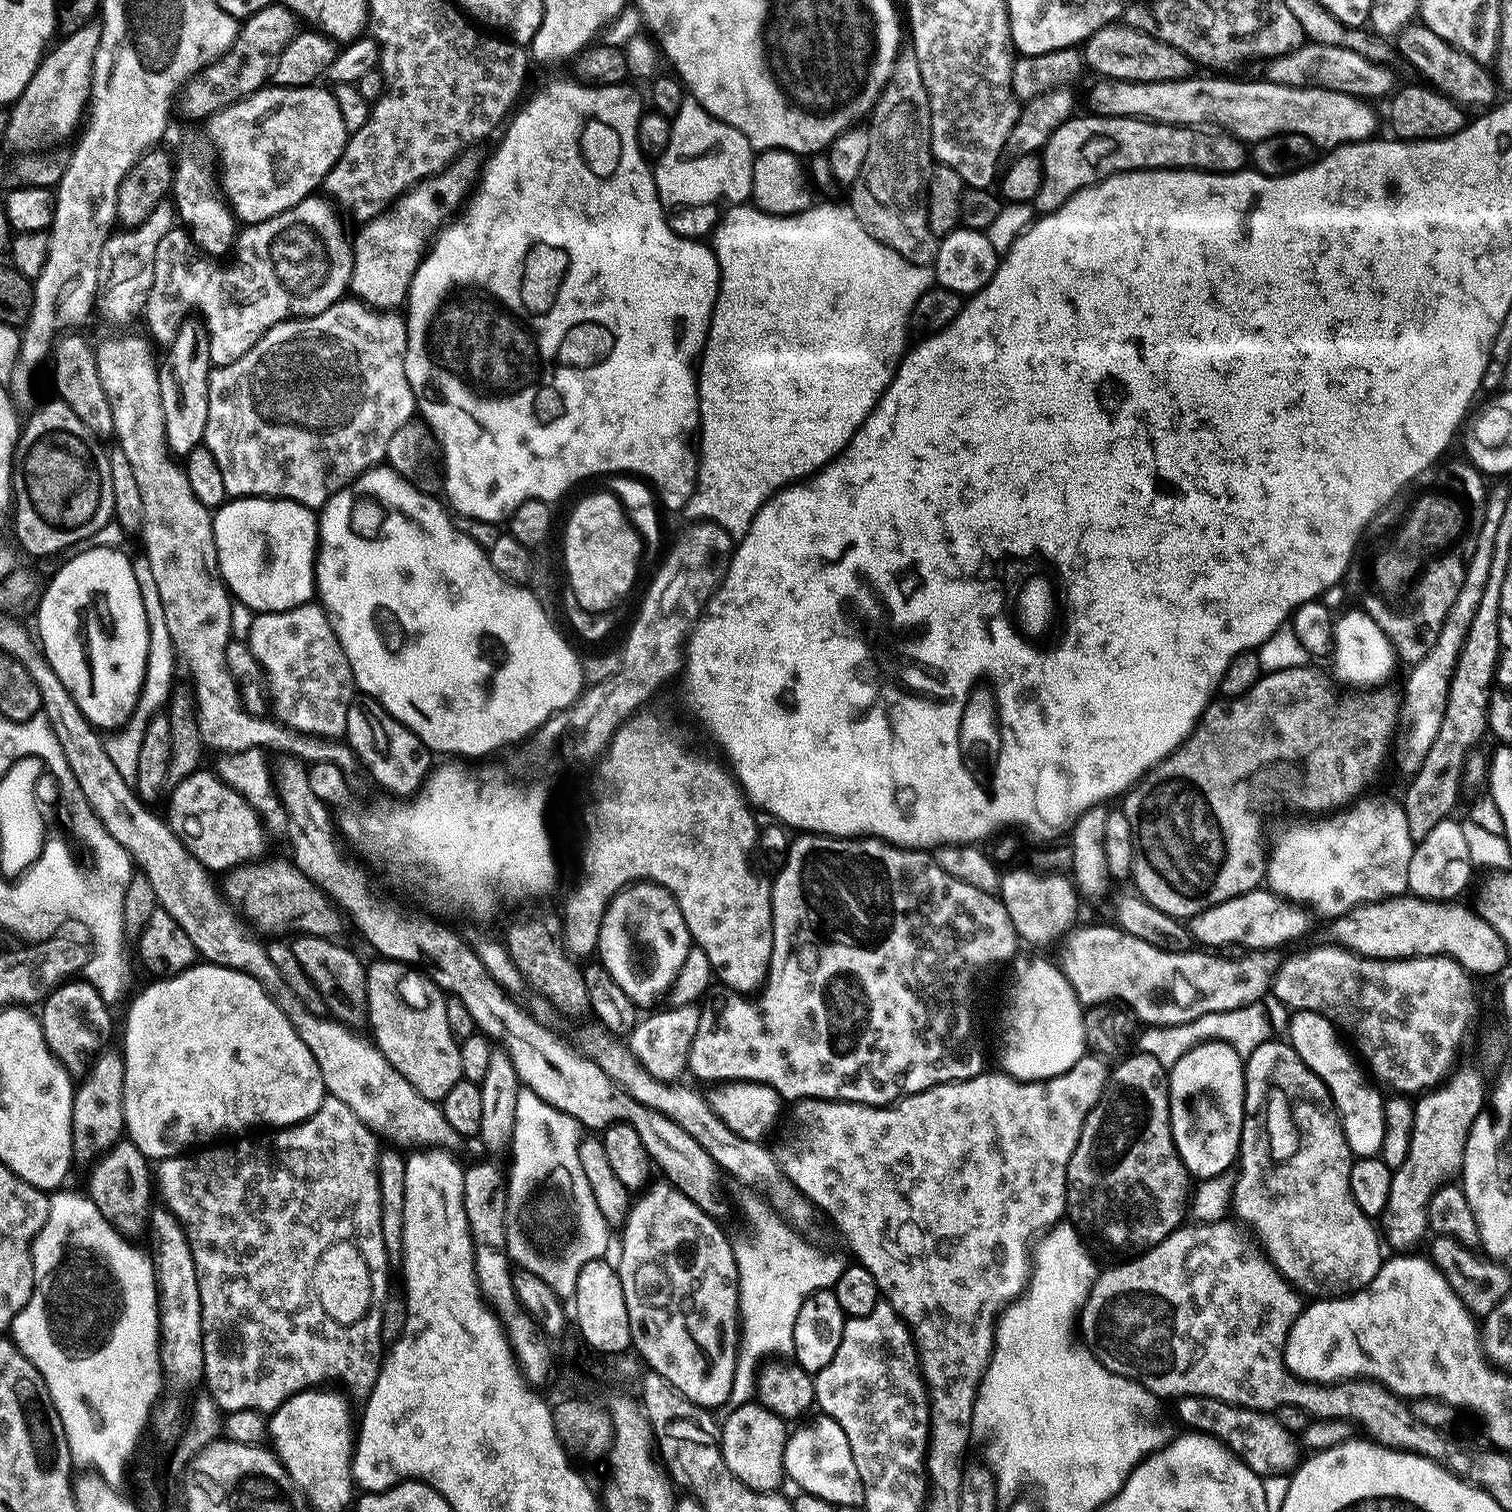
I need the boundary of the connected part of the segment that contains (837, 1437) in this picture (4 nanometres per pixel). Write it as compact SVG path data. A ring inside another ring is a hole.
M818 1414L817 1417L808 1425L796 1429L789 1435L787 1445L784 1448L783 1464L785 1475L794 1480L803 1492L814 1494L815 1497L824 1498L826 1501L839 1508L842 1505L860 1508L864 1505L865 1488L858 1475L858 1466L854 1463L854 1456L850 1452L849 1439L842 1426L838 1425L829 1416Z

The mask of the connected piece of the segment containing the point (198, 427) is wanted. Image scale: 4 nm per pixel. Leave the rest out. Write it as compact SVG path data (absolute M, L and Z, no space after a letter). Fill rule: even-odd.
M186 322L180 328L174 338L174 342L167 345L168 352L159 361L158 367L158 394L162 394L162 418L166 418L166 442L168 450L173 457L186 458L196 448L201 447L204 442L204 431L206 430L206 414L210 410L208 401L208 374L212 371L214 365L210 358L208 350L208 334L203 327L192 325L192 322Z

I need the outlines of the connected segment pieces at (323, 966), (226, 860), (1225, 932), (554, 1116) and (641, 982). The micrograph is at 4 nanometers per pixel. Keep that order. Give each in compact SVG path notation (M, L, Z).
M297 935L291 941L294 958L298 958L302 970L314 982L314 986L322 994L328 1012L340 1023L349 1026L363 1025L366 1020L366 964L360 961L344 944L335 939L307 935Z
M215 771L191 772L183 782L171 789L166 823L172 833L187 846L194 858L213 874L260 862L265 859L269 833L260 813L250 806L240 792L235 792Z
M1257 890L1230 898L1193 916L1190 921L1191 939L1197 945L1212 950L1219 950L1223 944L1240 944L1246 950L1277 950L1283 944L1302 939L1312 924L1311 918L1307 907L1277 896L1271 890Z
M521 1087L516 1107L516 1121L512 1131L512 1165L507 1165L506 1179L506 1251L508 1259L517 1269L534 1274L554 1290L561 1300L568 1302L575 1297L578 1274L586 1262L607 1257L610 1225L602 1216L598 1202L586 1182L586 1173L578 1163L578 1146L582 1129L570 1114L550 1106L529 1088Z
M637 882L617 892L615 900L609 902L600 927L598 960L632 997L633 1004L643 1006L670 987L689 947L690 937L680 919L678 902L659 884Z

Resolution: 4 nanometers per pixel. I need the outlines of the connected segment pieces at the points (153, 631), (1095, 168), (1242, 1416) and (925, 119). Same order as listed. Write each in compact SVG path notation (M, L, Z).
M143 556L135 557L132 560L134 578L137 579L139 594L142 597L142 606L145 607L147 630L150 634L149 645L147 646L146 674L144 675L143 688L139 694L139 700L135 704L135 710L131 718L123 728L111 733L106 739L106 752L118 774L128 783L133 783L137 776L139 747L142 746L143 735L146 730L146 722L157 712L161 711L171 699L174 691L174 674L176 675L178 665L176 663L176 651L170 639L170 632L166 625L166 614L163 613L162 598L159 597L158 585L155 583L154 574L151 573L150 562Z
M1073 115L1044 143L1040 156L1042 184L1034 201L1037 213L1058 210L1075 192L1099 180L1111 180L1119 172L1141 172L1147 168L1239 172L1250 160L1249 149L1241 141L1219 130L1159 124L1136 116L1087 115Z
M1181 1396L1175 1404L1176 1416L1188 1427L1185 1429L1212 1436L1261 1478L1291 1473L1301 1459L1301 1449L1293 1433L1288 1432L1275 1415L1255 1412L1253 1408L1239 1408L1236 1404L1227 1404L1209 1396Z
M908 50L896 61L890 82L884 87L880 101L870 113L870 151L866 153L866 162L858 178L850 186L852 200L850 207L862 222L862 226L878 242L890 250L902 254L915 264L929 266L936 263L938 238L932 233L928 221L928 202L930 199L930 181L934 175L934 157L932 155L932 127L930 126L930 98L926 94L926 82L922 82L922 70L918 70L916 53Z

